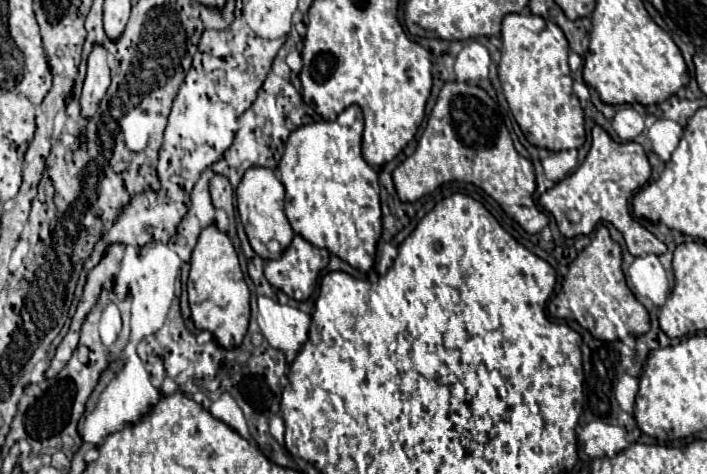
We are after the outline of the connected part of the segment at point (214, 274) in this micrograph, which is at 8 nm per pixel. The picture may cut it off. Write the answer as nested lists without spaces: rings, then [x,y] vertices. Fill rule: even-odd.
[[[214,224],[206,226],[200,232],[198,244],[192,250],[188,298],[190,298],[192,320],[198,330],[210,330],[214,334],[214,340],[220,346],[226,346],[228,350],[242,344],[250,318],[250,290],[244,282],[244,274],[240,270],[238,254],[234,250],[232,240],[228,238],[226,232],[218,230]]]

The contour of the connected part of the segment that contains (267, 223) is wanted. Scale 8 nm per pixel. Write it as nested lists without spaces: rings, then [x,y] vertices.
[[[254,166],[254,168],[246,170],[246,174],[236,190],[236,206],[238,206],[240,220],[244,224],[246,236],[250,240],[250,246],[254,248],[254,252],[264,260],[270,258],[270,252],[266,248],[266,244],[270,240],[278,240],[280,246],[286,248],[294,238],[292,226],[284,214],[284,194],[286,194],[284,186],[278,180],[276,172],[272,168],[262,168],[262,166]]]

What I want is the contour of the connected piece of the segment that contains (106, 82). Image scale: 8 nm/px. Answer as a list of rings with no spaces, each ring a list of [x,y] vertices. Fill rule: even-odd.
[[[94,44],[88,56],[88,74],[82,90],[82,114],[90,118],[96,112],[98,102],[104,98],[110,86],[110,68],[108,68],[108,50],[102,44]]]

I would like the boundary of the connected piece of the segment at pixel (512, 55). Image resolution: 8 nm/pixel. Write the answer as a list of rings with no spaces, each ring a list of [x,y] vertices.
[[[508,14],[501,25],[501,60],[498,64],[498,76],[502,82],[502,92],[508,100],[508,106],[524,132],[526,140],[532,146],[546,148],[552,152],[580,148],[586,140],[585,119],[578,96],[572,92],[572,78],[568,68],[568,40],[564,32],[550,20],[534,14]]]

